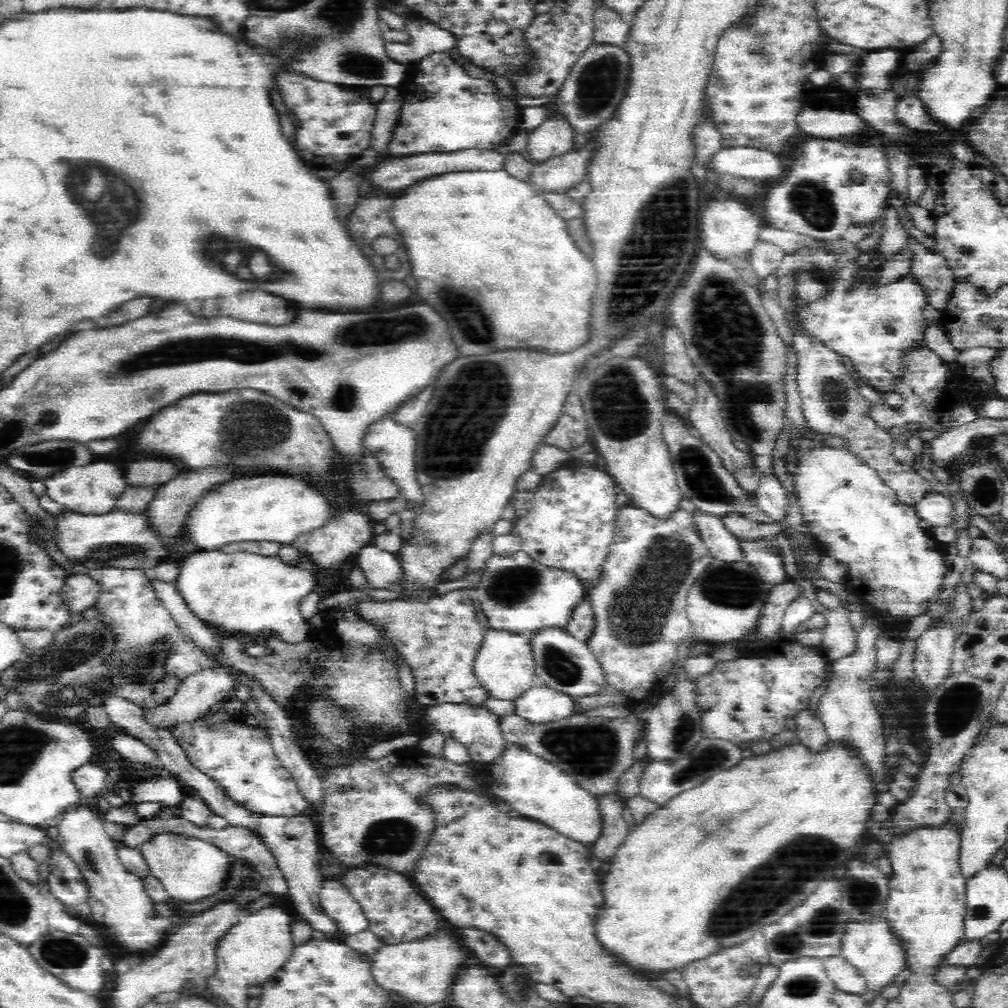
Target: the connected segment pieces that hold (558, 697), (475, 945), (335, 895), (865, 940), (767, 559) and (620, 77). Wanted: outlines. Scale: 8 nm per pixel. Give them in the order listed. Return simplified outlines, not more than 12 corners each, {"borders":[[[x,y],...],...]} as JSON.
{"borders":[[[549,686],[514,700],[516,714],[533,723],[568,718],[578,701]],[[462,928],[468,948],[486,964],[514,963],[510,948],[491,932]],[[327,880],[320,901],[348,934],[369,929],[369,916],[344,885]],[[884,920],[846,923],[841,957],[870,994],[903,971]],[[742,542],[746,563],[766,586],[789,581],[780,558]],[[593,41],[545,106],[521,130],[558,105],[577,133],[612,120],[630,88],[623,44]]]}

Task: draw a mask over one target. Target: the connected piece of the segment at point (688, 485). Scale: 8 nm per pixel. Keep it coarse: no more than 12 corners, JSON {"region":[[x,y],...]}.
{"region":[[666,410],[663,441],[684,500],[716,518],[771,523],[755,491]]}

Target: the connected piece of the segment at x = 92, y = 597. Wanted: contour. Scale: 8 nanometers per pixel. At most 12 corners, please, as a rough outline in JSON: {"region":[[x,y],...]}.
{"region":[[87,574],[68,578],[72,609],[82,613],[104,596],[104,585]]}

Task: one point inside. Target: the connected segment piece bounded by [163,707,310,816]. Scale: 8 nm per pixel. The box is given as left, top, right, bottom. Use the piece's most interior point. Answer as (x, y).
(239, 758)

